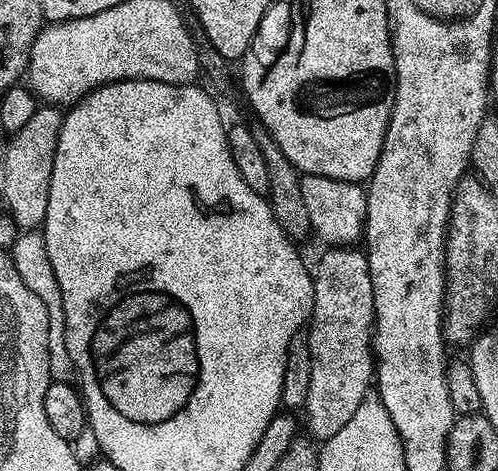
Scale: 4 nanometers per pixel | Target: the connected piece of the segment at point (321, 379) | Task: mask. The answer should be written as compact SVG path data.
M332 245L324 250L328 251L321 253L316 267L314 263L312 276L314 305L310 326L306 331L312 364L310 390L306 393L306 401L302 408L304 419L308 422L307 434L316 441L334 437L334 433L338 433L342 425L347 425L350 417L354 417L354 412L358 410L358 405L362 405L364 398L370 394L370 388L374 383L372 332L376 322L376 306L368 256L356 245Z

